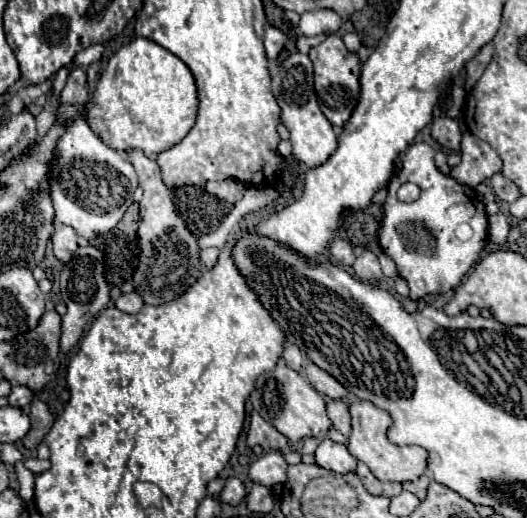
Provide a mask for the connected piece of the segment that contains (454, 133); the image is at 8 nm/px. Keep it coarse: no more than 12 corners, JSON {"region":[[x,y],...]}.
{"region":[[435,118],[431,136],[443,148],[459,150],[461,130],[457,120]]}

